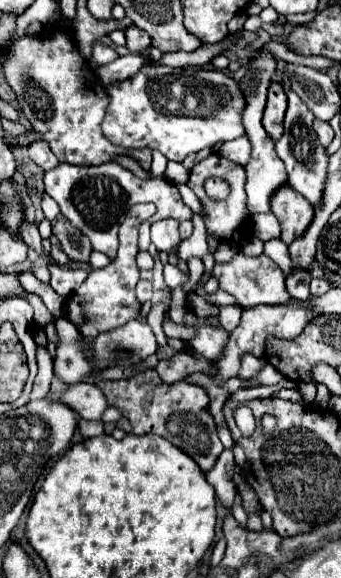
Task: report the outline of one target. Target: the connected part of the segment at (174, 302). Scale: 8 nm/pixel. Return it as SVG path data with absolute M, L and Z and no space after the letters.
M175 288L173 290L173 296L171 296L171 308L169 308L169 318L175 322L175 324L181 324L185 326L185 316L187 316L187 302L185 302L185 294L183 294L183 288Z

